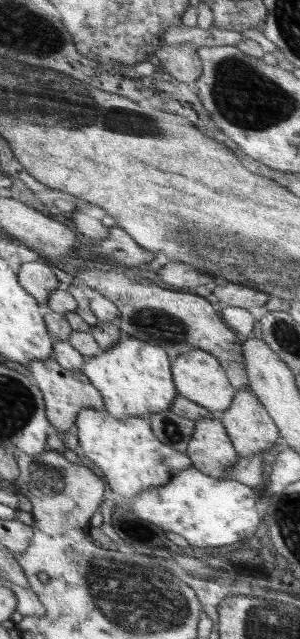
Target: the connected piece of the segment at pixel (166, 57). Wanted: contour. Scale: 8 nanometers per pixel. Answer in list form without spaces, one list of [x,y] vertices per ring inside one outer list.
[[[183,43],[181,46],[164,44],[156,55],[160,59],[163,71],[171,78],[194,85],[202,76],[202,61],[197,56],[199,48],[193,44]]]

